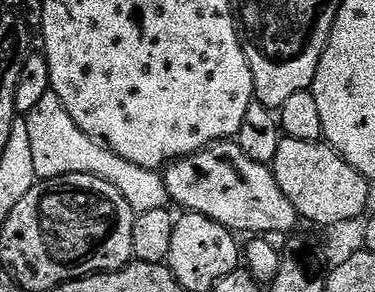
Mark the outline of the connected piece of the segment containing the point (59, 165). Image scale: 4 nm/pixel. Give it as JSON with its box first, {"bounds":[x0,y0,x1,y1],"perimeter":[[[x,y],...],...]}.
{"bounds":[25,92,171,214],"perimeter":[[[51,92],[32,108],[25,119],[28,136],[32,136],[32,162],[36,164],[38,178],[59,178],[69,174],[94,174],[120,188],[122,195],[138,214],[152,212],[152,208],[164,208],[171,201],[166,191],[165,177],[158,170],[149,170],[120,157],[115,150],[103,144],[93,134],[85,134],[68,113],[58,95]]]}

